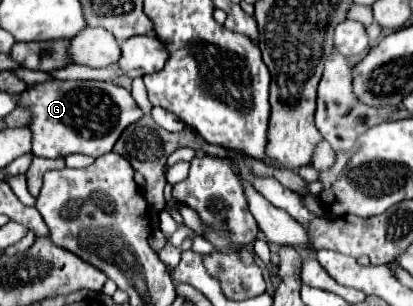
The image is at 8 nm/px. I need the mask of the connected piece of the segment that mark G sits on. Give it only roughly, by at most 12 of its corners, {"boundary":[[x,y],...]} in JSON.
{"boundary":[[98,80],[26,88],[32,152],[102,156],[144,116]]}

